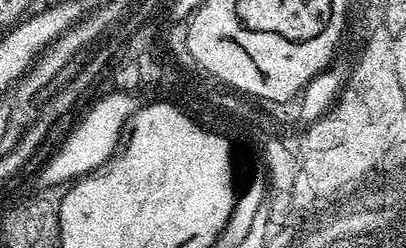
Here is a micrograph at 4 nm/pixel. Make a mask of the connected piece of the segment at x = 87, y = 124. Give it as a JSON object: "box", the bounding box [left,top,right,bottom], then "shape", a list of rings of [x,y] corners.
{"box":[38,92,138,183],"shape":[[[113,92],[105,98],[100,98],[88,110],[88,115],[76,126],[76,131],[60,146],[60,151],[39,168],[38,174],[45,183],[63,181],[71,183],[77,178],[82,178],[91,170],[96,170],[116,153],[122,142],[122,135],[129,125],[130,119],[138,109],[138,102],[132,99],[128,92]]]}

